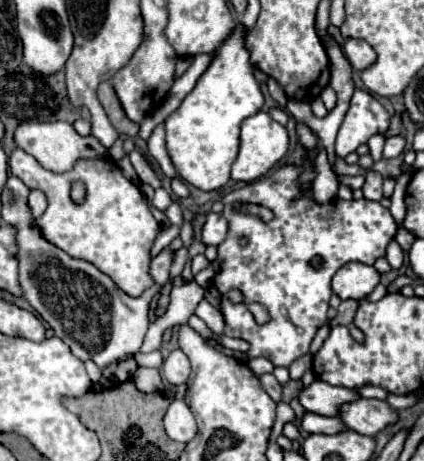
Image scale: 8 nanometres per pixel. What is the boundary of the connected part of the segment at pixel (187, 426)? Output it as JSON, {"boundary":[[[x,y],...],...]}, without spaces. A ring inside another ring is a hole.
{"boundary":[[[173,399],[173,403],[165,413],[165,431],[173,441],[181,441],[181,443],[189,443],[195,437],[197,433],[195,417],[185,401]]]}

